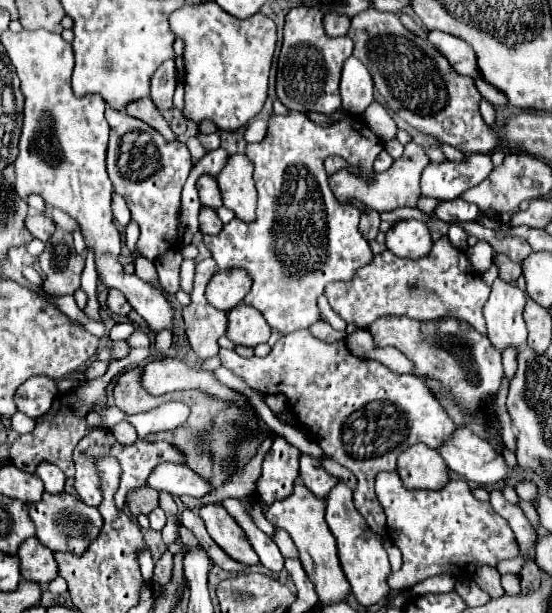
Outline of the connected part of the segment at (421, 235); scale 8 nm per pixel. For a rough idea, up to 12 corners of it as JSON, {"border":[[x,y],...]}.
{"border":[[400,220],[386,232],[398,258],[430,252],[430,230],[422,220]]}

